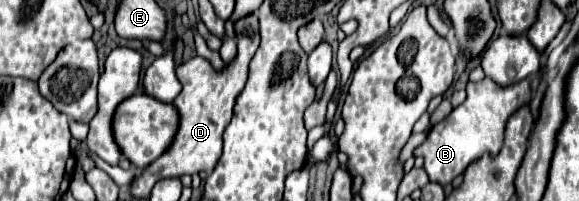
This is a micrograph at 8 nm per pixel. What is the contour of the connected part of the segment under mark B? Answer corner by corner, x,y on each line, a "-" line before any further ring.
485,78
479,84
469,82
467,84
467,100
457,106
443,122
435,124
431,128
431,136
427,134
427,140
413,150
413,156
421,156
425,160
423,168
429,174
431,182
449,184
453,178
465,172
465,166
469,166
475,158
483,156
485,152
499,152
499,146
503,142
503,130
505,122
523,104
531,100
529,80
517,82
515,86
507,86
507,90
501,90
501,86
495,86
489,78

